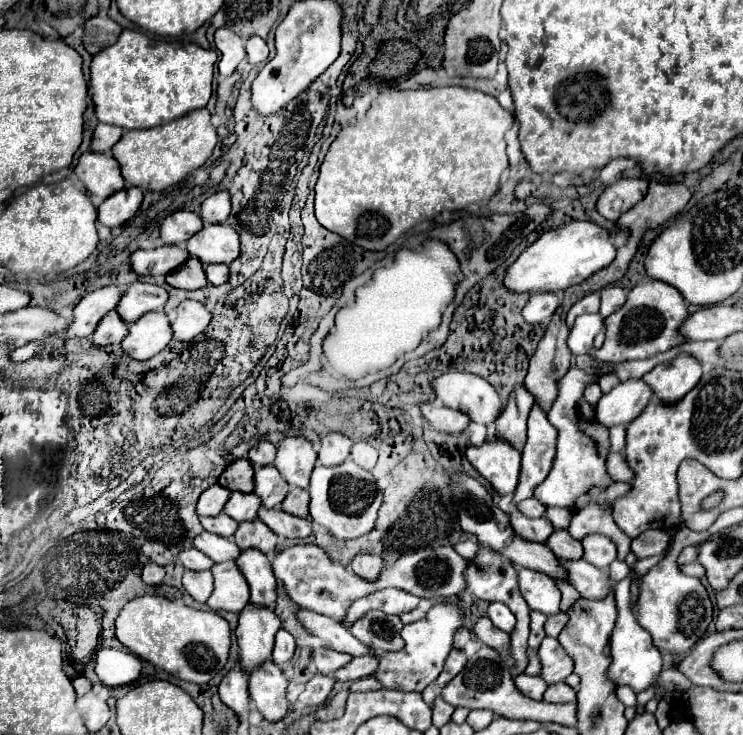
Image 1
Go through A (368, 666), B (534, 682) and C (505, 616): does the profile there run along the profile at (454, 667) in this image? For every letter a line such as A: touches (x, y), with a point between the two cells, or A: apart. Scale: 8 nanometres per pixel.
A: apart
B: apart
C: apart

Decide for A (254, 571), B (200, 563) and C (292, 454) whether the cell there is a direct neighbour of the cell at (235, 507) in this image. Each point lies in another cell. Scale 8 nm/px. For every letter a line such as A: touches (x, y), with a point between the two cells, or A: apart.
A: apart
B: apart
C: apart

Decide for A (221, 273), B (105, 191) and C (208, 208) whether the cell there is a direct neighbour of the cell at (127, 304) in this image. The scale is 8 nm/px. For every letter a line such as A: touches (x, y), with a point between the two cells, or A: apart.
A: apart
B: apart
C: apart

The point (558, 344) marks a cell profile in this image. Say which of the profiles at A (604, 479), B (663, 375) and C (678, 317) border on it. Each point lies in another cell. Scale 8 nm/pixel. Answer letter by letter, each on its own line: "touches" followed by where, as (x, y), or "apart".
A: touches (557, 389)
B: apart
C: apart

